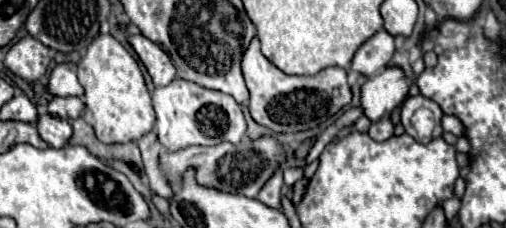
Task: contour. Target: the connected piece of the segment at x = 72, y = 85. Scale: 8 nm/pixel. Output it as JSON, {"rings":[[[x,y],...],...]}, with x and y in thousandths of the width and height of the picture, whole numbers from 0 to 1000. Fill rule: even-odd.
{"rings":[[[113,281],[97,333],[97,404],[105,421],[164,421],[168,395],[152,351],[152,281]]]}

